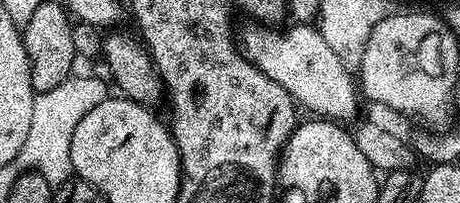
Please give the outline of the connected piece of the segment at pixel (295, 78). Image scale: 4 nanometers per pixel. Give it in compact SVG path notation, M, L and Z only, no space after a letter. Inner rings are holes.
M249 24L245 31L240 31L239 42L243 47L243 53L253 65L258 66L265 75L275 84L282 86L284 90L293 98L294 102L305 106L310 110L310 115L320 116L325 120L343 120L341 118L353 118L357 114L357 100L359 101L359 86L351 75L350 67L345 62L335 56L331 49L331 44L323 40L320 29L313 24L293 24L290 30L285 30L280 34L277 28L269 24Z

